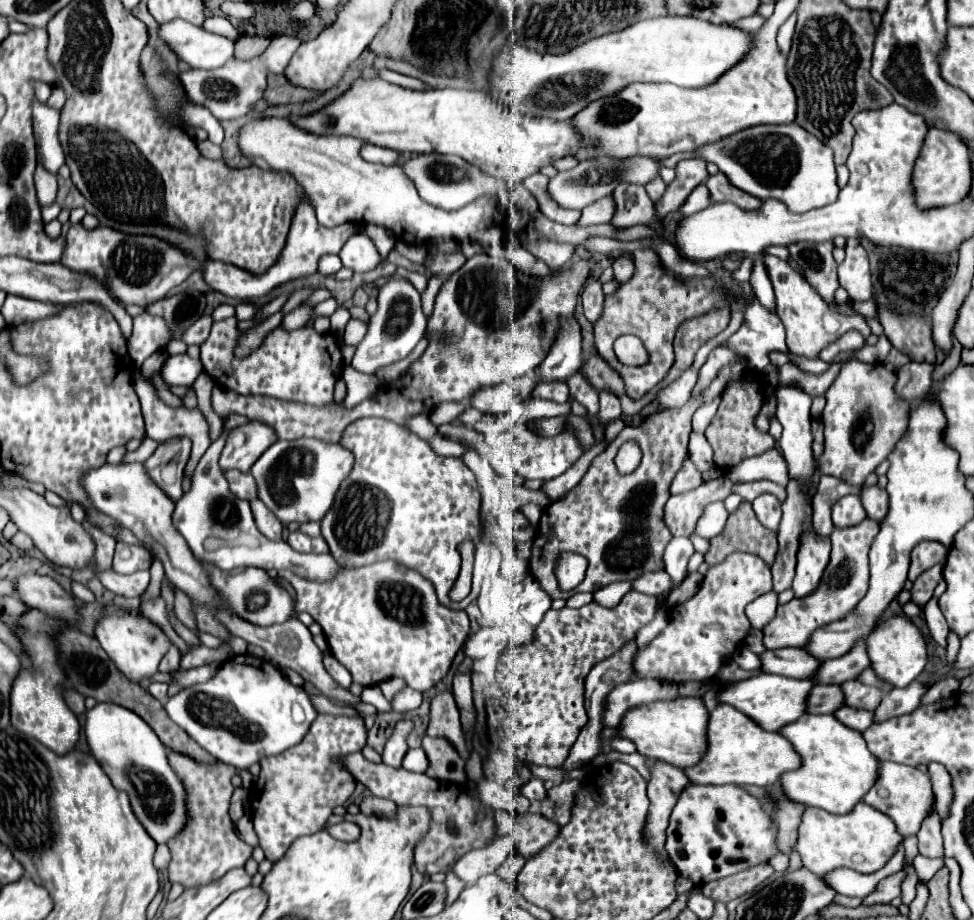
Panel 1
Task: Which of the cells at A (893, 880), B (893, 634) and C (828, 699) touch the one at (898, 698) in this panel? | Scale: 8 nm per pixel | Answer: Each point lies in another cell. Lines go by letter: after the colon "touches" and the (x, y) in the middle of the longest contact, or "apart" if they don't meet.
A: apart
B: touches (905, 686)
C: apart

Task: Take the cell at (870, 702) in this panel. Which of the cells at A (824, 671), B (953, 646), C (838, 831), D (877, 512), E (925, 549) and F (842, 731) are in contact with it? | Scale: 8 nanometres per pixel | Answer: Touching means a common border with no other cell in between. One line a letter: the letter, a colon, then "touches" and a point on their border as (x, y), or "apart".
A: touches (847, 679)
B: apart
C: apart
D: apart
E: apart
F: apart

